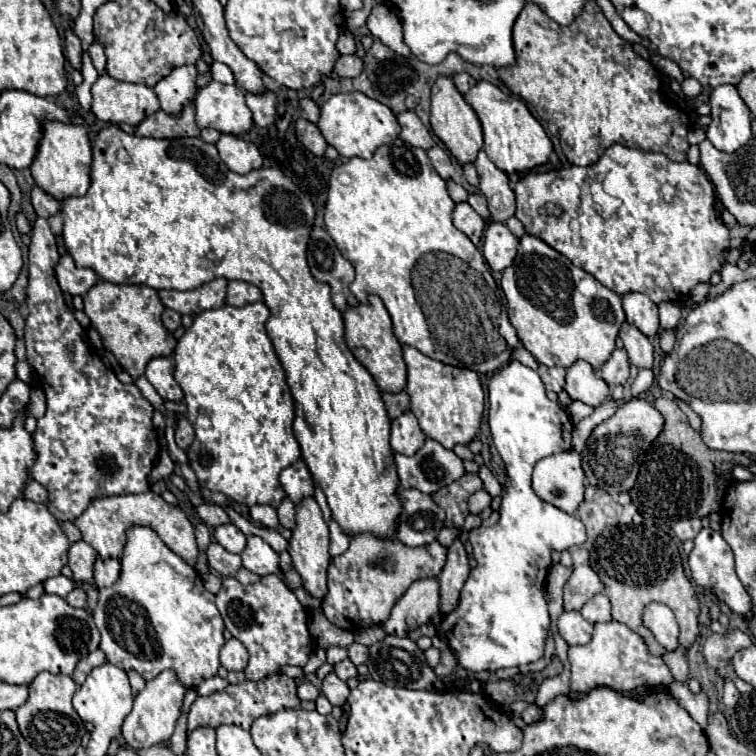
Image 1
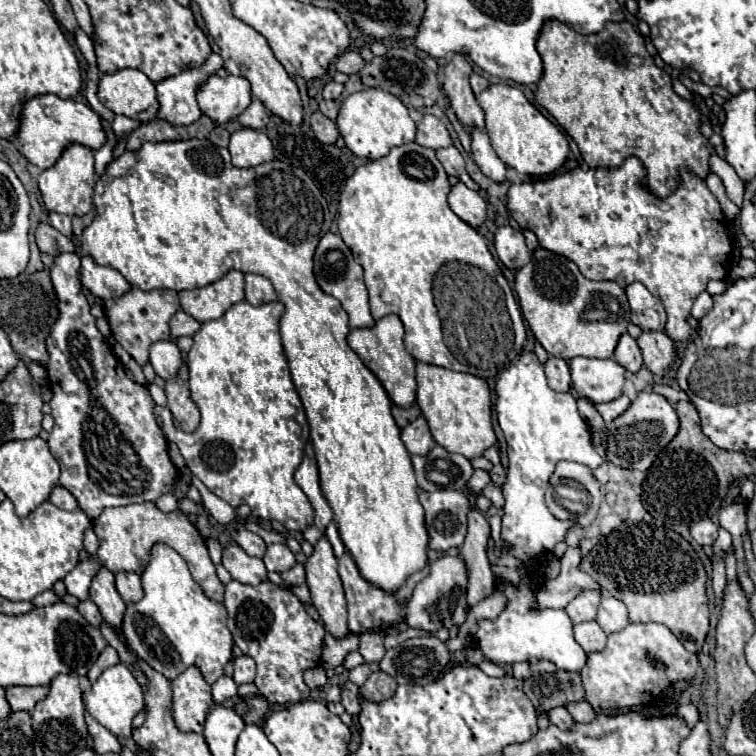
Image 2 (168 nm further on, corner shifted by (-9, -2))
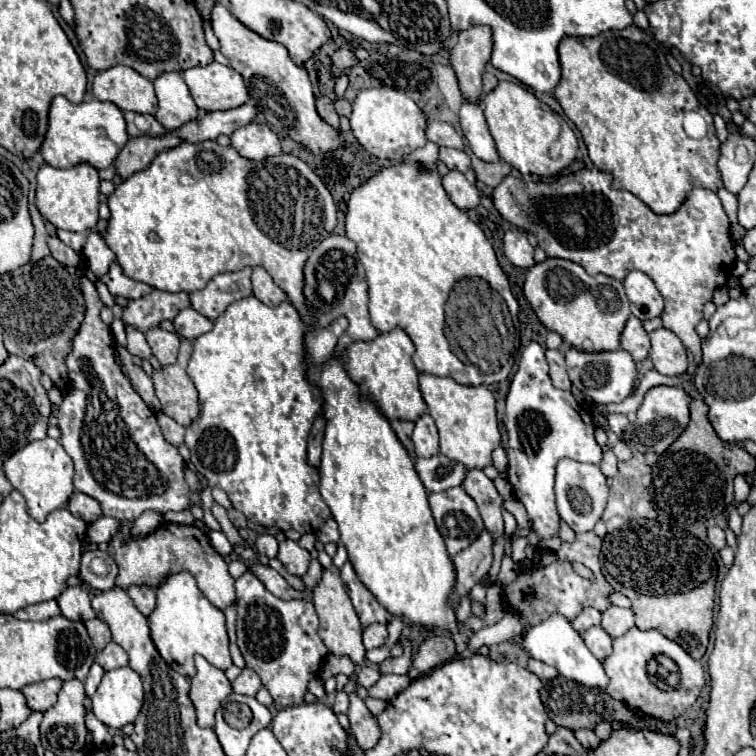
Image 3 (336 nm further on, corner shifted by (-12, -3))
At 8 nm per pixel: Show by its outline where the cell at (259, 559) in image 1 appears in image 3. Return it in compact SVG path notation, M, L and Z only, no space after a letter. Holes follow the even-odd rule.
M286 539L280 543L280 551L278 551L278 559L282 561L282 565L288 569L288 573L302 577L308 569L308 561L310 561L310 553L302 547L298 547L298 543Z

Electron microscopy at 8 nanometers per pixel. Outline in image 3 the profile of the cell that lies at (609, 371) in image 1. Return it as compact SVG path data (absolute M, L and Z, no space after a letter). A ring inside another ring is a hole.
M630 317L620 339L620 349L628 351L634 359L634 363L642 363L650 353L650 341L648 333L642 327L642 321L636 317Z

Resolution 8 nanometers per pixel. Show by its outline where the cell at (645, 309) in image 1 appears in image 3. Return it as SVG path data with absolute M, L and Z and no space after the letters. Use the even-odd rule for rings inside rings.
M630 271L624 279L624 289L630 299L630 311L634 317L646 321L662 315L664 299L648 275L640 271Z

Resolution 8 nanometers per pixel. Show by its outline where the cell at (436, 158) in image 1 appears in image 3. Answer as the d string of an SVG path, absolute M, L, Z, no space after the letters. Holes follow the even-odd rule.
M440 147L440 161L446 163L448 169L456 169L460 173L466 173L468 167L468 157L464 151L460 149L448 149L448 147Z

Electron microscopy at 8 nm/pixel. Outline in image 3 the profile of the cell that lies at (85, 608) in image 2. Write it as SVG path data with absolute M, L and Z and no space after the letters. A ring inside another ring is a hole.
M98 617L86 621L84 625L86 625L86 629L88 629L88 633L90 633L92 641L94 641L94 645L98 647L98 651L102 651L110 643L110 629L108 629L108 625L102 619L98 619Z

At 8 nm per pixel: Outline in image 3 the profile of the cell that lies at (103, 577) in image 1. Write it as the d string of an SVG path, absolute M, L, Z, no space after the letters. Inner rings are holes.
M130 585L130 587L126 589L126 593L130 595L130 599L134 601L136 609L138 609L142 615L148 617L148 613L152 613L152 609L154 609L154 605L156 605L156 591L154 591L152 587L146 587L146 585L142 585L142 587Z

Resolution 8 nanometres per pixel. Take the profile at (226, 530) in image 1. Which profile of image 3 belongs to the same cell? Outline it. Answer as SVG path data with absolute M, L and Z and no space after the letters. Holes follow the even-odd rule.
M258 535L254 547L256 547L258 553L268 555L270 559L276 557L276 553L278 553L278 541L276 541L272 535Z

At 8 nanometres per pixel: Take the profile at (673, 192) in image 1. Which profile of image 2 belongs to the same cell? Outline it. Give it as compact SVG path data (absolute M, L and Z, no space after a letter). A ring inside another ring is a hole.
M631 156L625 160L625 164L621 168L589 168L589 170L583 170L583 168L575 168L571 172L565 172L565 174L557 174L557 176L551 176L551 178L543 178L543 180L533 180L533 182L521 182L521 184L511 184L509 190L507 190L507 210L509 214L517 220L519 226L525 228L525 218L527 218L527 228L539 238L539 244L549 250L549 252L555 252L555 254L561 254L569 260L573 260L581 274L589 280L613 280L617 282L621 288L629 286L631 282L641 282L655 298L659 298L667 310L667 326L665 326L665 332L677 340L677 342L687 342L691 338L691 326L687 322L689 318L689 312L691 312L691 306L695 302L695 298L707 288L707 282L709 280L725 280L727 272L729 272L729 254L731 254L731 242L729 242L729 236L727 236L727 228L725 228L725 222L723 222L723 212L721 212L721 206L717 202L717 198L711 194L711 190L707 188L705 180L695 176L693 172L689 170L683 170L681 172L681 186L669 194L667 198L657 198L653 196L651 192L647 192L645 184L643 184L643 178L645 178L645 168L643 164Z

